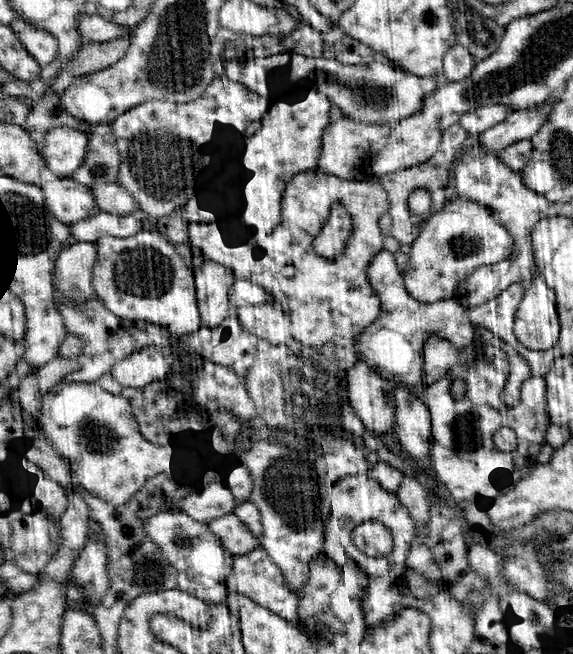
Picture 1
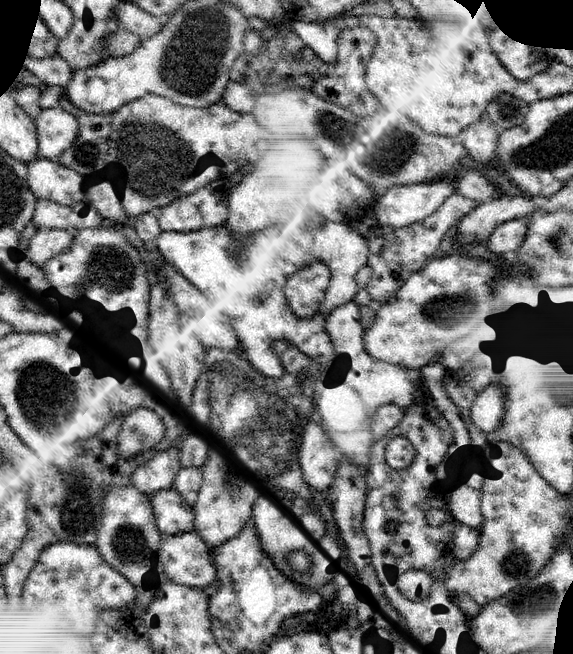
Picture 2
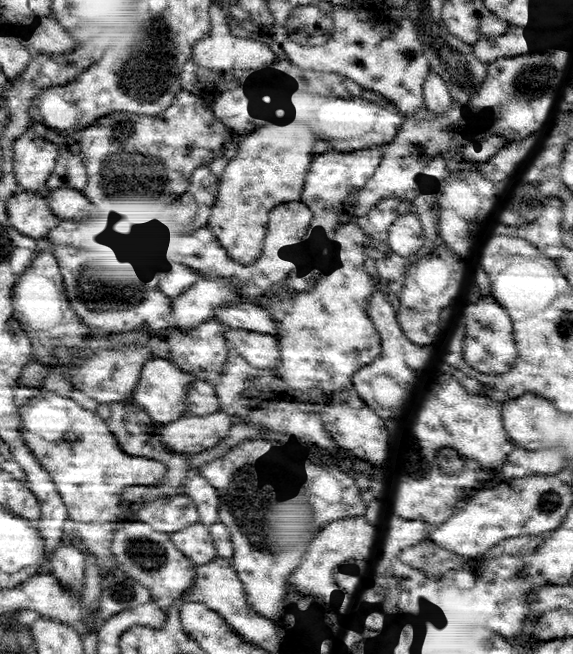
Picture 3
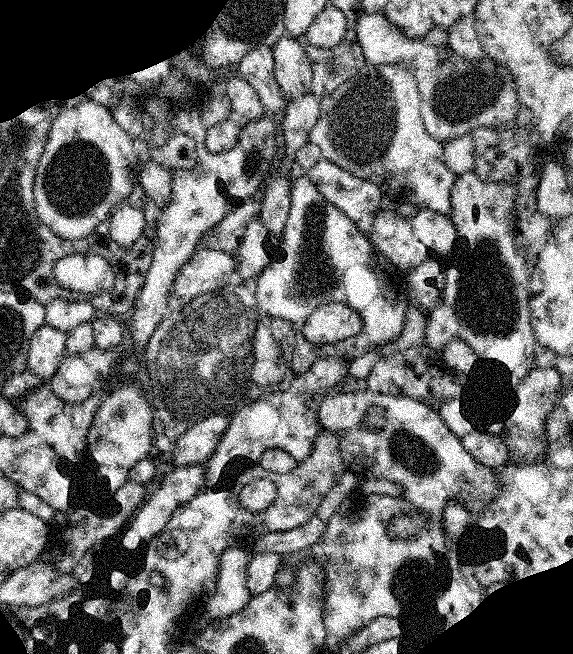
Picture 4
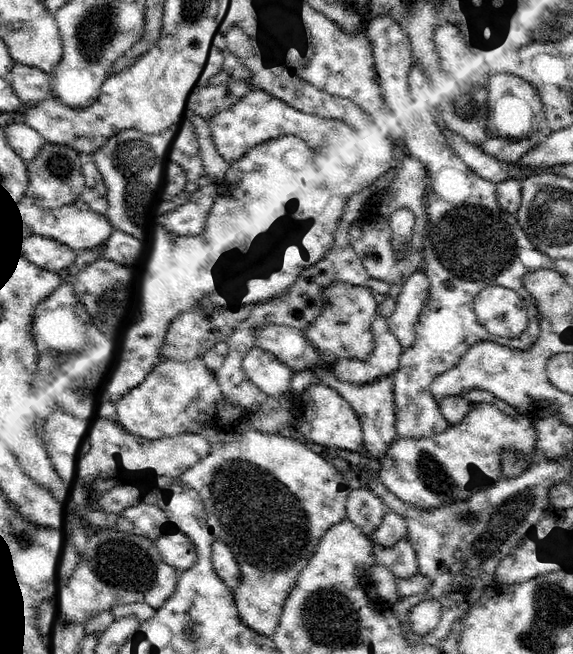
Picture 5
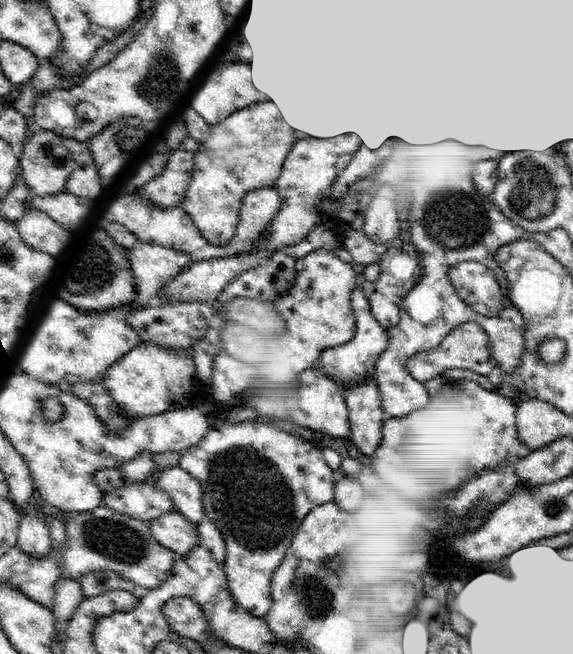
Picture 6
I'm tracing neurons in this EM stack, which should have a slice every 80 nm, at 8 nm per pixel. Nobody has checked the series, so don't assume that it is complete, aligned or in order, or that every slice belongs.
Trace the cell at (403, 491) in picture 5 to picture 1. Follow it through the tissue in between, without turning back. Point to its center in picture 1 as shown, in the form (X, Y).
(461, 449)

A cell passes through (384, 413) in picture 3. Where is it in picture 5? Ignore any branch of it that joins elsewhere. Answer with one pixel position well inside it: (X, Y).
(384, 362)

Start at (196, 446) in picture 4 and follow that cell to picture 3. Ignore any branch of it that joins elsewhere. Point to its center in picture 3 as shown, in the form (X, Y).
(357, 428)

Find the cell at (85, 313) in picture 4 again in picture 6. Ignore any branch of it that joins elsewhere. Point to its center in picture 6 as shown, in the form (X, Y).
(142, 502)

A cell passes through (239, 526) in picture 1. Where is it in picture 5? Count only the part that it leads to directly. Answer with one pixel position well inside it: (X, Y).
(178, 550)

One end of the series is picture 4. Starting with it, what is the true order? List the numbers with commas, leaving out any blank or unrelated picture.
4, 2, 1, 3, 6, 5

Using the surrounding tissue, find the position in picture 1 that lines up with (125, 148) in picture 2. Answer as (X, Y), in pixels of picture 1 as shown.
(136, 157)

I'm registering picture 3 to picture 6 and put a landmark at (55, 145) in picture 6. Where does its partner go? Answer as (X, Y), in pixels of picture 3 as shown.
(40, 133)

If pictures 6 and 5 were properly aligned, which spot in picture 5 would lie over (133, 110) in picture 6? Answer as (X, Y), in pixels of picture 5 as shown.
(140, 127)

